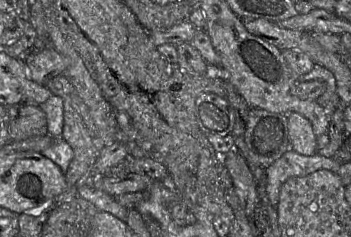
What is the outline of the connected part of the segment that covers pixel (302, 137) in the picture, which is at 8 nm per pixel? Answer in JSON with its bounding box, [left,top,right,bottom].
[287,113,317,156]

